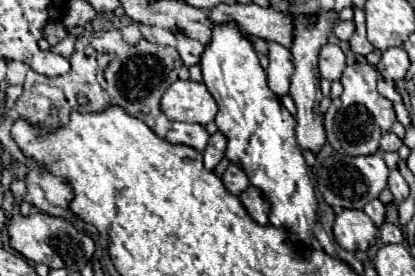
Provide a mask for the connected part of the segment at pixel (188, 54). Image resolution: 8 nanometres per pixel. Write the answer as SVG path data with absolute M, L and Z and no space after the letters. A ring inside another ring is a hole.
M174 32L176 36L176 50L182 58L182 62L186 66L192 66L192 64L198 64L200 62L200 54L204 52L204 46L198 42L198 40L192 40L188 38L184 32Z

